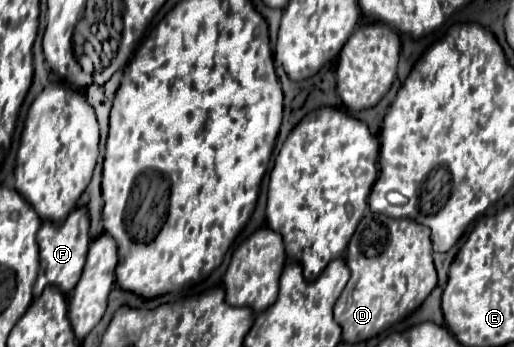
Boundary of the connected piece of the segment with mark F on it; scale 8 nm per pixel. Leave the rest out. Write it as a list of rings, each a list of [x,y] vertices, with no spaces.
[[[76,208],[62,224],[50,224],[50,222],[42,224],[36,236],[38,248],[40,248],[40,272],[34,284],[34,298],[38,298],[44,286],[48,284],[58,286],[66,294],[74,290],[74,286],[80,280],[84,262],[86,262],[86,254],[88,254],[88,244],[90,244],[88,226],[90,226],[90,218],[84,208]]]

